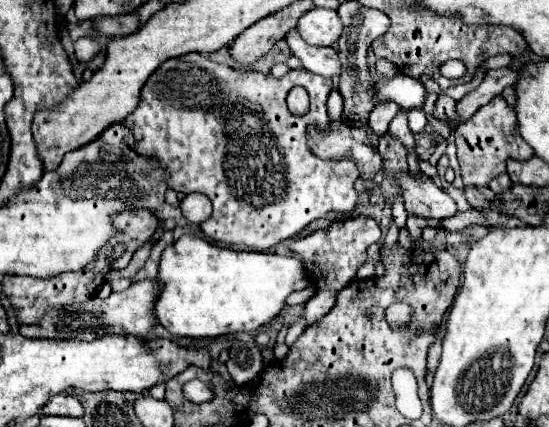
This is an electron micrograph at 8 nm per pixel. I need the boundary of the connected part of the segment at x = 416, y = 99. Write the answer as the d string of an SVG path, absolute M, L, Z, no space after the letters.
M398 73L390 81L376 79L374 91L376 91L376 103L392 99L404 109L414 109L414 107L422 109L424 107L424 95L426 95L424 85L412 77L402 75L402 73Z

